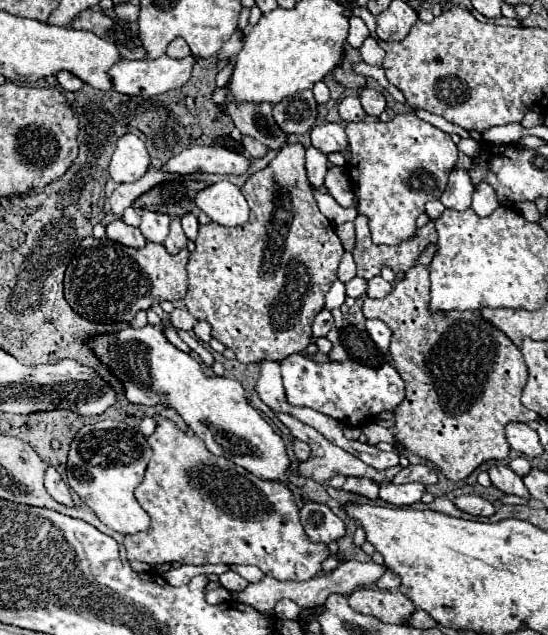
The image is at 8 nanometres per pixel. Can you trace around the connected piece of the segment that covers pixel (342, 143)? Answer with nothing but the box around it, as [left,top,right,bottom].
[311,123,347,153]

